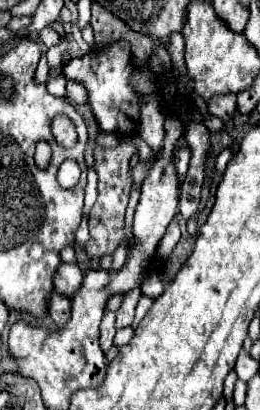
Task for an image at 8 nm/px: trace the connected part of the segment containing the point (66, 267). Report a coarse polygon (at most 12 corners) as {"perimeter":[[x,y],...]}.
{"perimeter":[[61,263],[55,291],[73,297],[83,285],[77,265]]}

